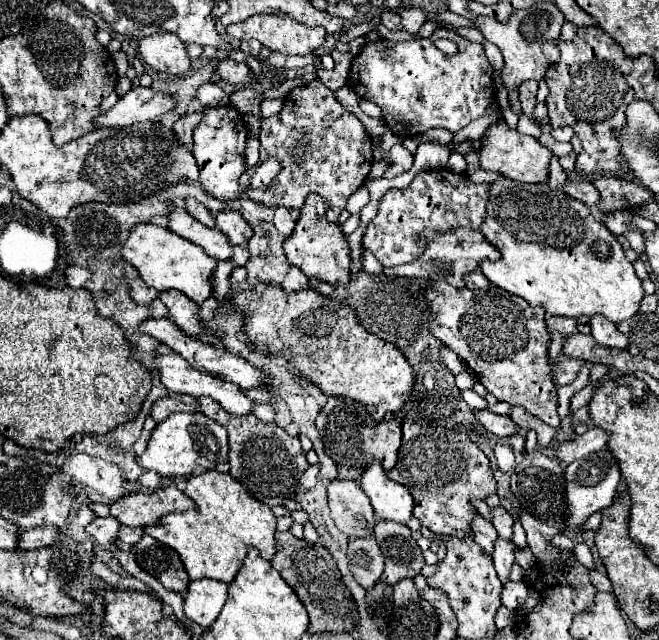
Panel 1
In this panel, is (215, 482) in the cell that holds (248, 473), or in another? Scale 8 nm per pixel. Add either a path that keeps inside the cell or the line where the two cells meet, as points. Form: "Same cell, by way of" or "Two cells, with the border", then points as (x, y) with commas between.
Two cells, with the border (229, 473), (247, 489), (247, 492), (252, 497), (255, 497), (258, 501), (265, 503), (271, 508)

